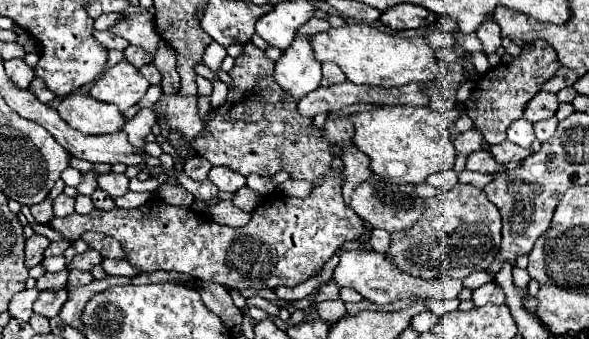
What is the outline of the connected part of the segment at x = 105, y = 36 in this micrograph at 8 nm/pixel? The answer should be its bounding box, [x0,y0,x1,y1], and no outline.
[95,31,129,51]

